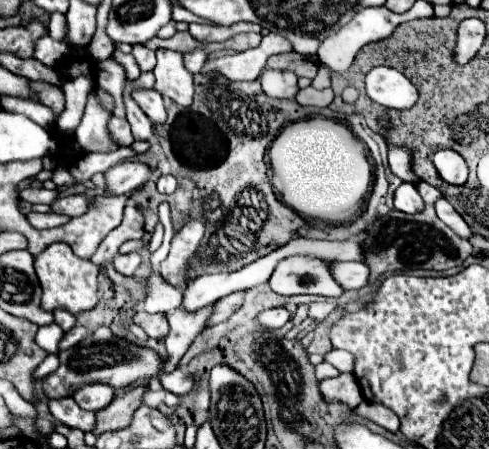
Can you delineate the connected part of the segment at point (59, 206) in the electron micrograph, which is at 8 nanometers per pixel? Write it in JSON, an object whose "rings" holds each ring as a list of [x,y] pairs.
{"rings":[[[83,194],[57,198],[57,200],[51,204],[51,210],[53,210],[53,212],[57,212],[57,214],[65,214],[65,216],[69,216],[69,218],[85,214],[87,208],[89,208],[89,202],[87,202],[87,198],[85,198]]]}

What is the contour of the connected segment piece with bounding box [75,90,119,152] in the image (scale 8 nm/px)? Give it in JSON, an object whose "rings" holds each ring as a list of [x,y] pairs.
{"rings":[[[93,90],[87,96],[87,106],[81,124],[75,130],[77,142],[89,150],[89,152],[113,152],[119,146],[113,144],[109,130],[107,130],[107,120],[109,120],[109,110],[105,110]]]}

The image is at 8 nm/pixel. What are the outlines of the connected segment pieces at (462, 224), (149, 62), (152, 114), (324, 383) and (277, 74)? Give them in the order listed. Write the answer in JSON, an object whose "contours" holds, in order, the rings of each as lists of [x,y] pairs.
{"contours":[[[[439,198],[437,202],[435,202],[435,212],[437,212],[437,216],[439,216],[439,220],[443,220],[457,236],[461,236],[461,238],[469,238],[473,232],[469,230],[469,226],[467,226],[467,222],[455,212],[455,208],[445,200],[445,198]]],[[[137,44],[137,46],[133,46],[133,56],[135,56],[141,72],[151,72],[155,68],[155,52],[151,52],[149,48]]],[[[137,90],[137,94],[133,94],[133,98],[141,106],[141,110],[151,118],[153,124],[163,124],[167,120],[167,110],[165,110],[163,98],[155,90]]],[[[341,374],[337,378],[321,380],[321,392],[327,400],[341,400],[351,408],[357,408],[363,400],[361,386],[353,374]]],[[[267,68],[267,70],[263,70],[259,82],[261,82],[265,96],[269,96],[269,98],[295,98],[295,94],[299,90],[297,76],[289,70]]]]}

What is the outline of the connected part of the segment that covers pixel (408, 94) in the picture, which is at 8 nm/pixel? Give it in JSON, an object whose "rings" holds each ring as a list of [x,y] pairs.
{"rings":[[[375,67],[372,75],[367,76],[367,96],[381,106],[405,110],[417,102],[417,88],[391,67]]]}

